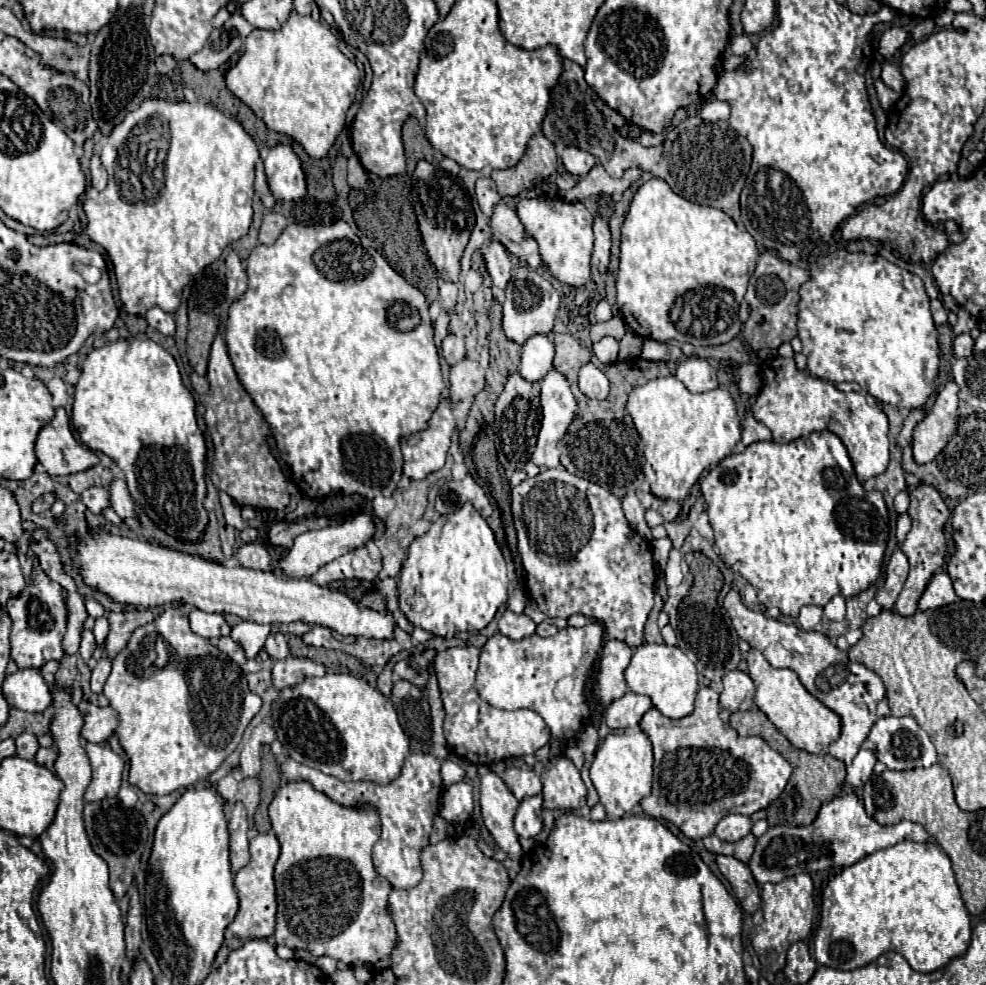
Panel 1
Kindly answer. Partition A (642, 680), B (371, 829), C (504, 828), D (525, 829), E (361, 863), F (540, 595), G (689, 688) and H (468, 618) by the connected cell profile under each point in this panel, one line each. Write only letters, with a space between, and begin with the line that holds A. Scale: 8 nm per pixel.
A G
B E
C
D
F
H

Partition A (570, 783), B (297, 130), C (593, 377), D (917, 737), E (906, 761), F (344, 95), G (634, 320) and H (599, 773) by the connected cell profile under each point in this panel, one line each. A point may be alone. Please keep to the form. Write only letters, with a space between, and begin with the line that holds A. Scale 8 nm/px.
A
B F
C
D E
G
H

